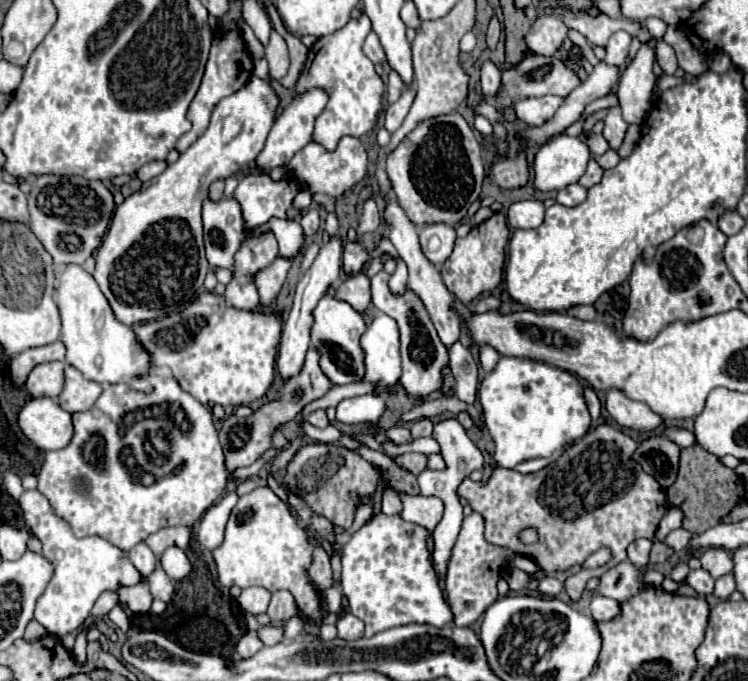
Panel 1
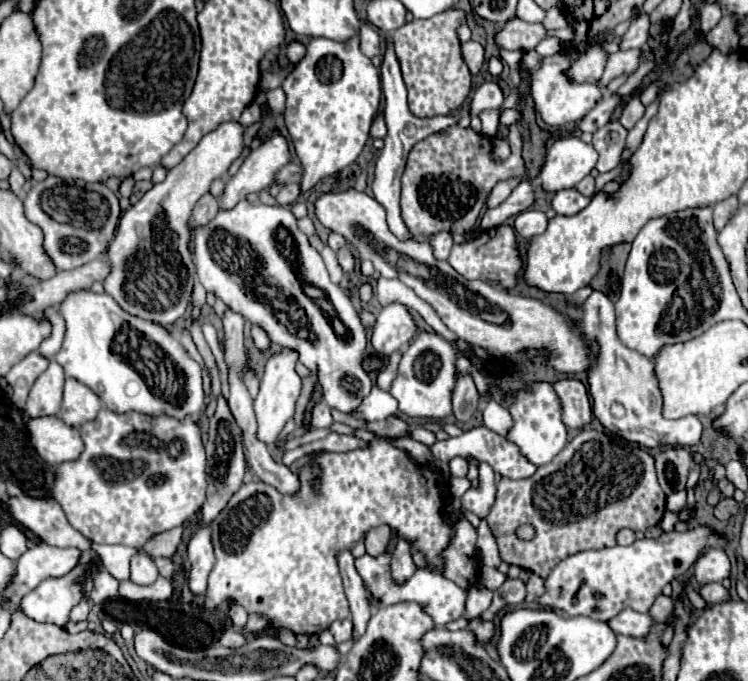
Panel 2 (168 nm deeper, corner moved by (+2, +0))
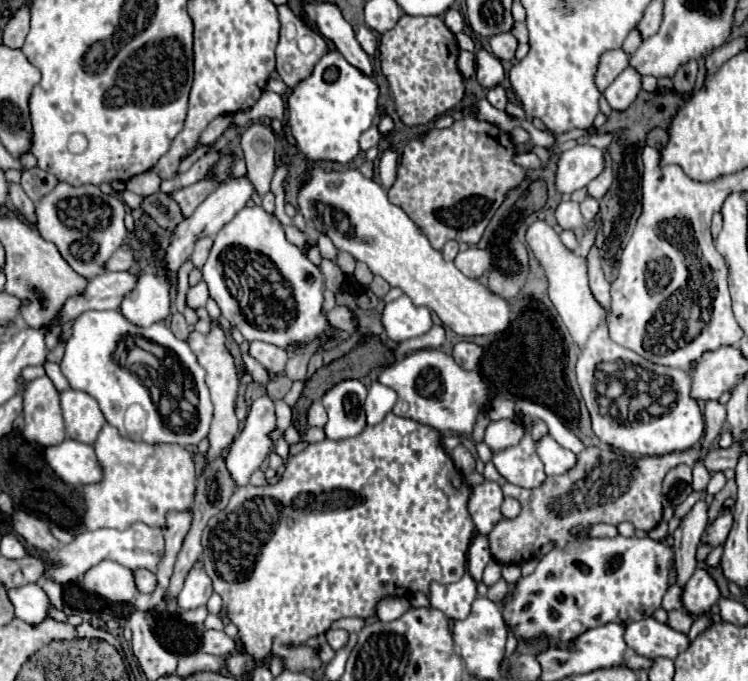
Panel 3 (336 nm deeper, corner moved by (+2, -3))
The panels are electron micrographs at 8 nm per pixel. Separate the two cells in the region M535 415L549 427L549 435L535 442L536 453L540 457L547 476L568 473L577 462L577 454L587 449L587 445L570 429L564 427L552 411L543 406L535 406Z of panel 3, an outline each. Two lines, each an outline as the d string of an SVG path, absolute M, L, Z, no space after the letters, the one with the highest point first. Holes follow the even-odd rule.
M535 406L535 415L542 419L549 427L549 435L555 439L561 447L579 454L587 449L587 445L578 438L570 429L564 427L558 417L552 411L543 406Z
M551 435L535 442L536 453L540 457L547 476L568 473L577 462L577 454L561 447Z

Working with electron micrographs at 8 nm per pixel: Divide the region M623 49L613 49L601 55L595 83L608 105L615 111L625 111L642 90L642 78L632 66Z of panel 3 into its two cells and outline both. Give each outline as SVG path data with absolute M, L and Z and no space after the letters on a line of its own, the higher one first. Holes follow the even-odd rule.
M622 48L606 51L601 55L595 76L596 86L601 93L626 67L629 67L629 59L630 56Z
M632 66L626 67L608 87L602 95L608 101L608 105L615 111L625 111L636 100L638 92L642 90L642 78Z

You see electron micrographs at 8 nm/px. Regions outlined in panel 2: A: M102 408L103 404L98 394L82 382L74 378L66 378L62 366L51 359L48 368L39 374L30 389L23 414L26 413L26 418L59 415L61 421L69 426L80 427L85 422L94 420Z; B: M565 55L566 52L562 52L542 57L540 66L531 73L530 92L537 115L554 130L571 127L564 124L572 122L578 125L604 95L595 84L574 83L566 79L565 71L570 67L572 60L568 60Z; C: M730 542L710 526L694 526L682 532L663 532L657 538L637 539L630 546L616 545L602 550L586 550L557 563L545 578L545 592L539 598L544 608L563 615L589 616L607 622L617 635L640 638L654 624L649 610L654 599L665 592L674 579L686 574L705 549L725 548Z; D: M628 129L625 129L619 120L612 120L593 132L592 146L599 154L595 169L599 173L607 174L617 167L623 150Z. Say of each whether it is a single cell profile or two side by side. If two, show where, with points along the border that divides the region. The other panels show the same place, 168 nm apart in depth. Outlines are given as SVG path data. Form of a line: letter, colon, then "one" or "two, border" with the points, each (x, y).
A: two, border (66, 378), (62, 386), (59, 414)
B: one
C: two, border (648, 613), (624, 608), (606, 621)
D: one

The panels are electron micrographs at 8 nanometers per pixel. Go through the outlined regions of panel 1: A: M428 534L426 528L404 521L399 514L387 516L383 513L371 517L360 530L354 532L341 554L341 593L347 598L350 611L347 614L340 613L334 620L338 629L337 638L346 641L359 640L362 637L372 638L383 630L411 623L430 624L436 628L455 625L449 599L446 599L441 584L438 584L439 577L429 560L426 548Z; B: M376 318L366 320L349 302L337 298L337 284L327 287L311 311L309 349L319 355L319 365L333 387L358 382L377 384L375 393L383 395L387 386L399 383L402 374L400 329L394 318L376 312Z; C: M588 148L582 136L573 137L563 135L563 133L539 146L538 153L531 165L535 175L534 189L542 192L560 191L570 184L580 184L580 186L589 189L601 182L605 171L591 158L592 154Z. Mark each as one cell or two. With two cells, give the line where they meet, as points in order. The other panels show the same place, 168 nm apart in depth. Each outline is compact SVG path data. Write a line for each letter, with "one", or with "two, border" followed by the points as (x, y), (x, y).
A: two, border (350, 610), (364, 624), (363, 636)
B: two, border (368, 322), (360, 338), (360, 345), (364, 355), (364, 380)
C: two, border (591, 158), (587, 162), (585, 170), (577, 180), (577, 183)

